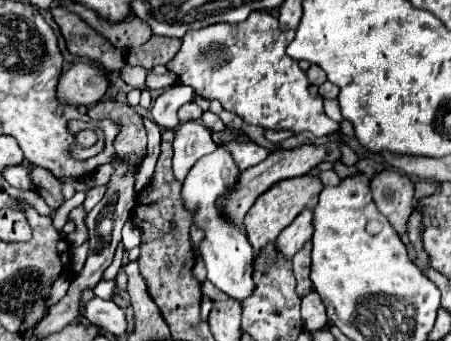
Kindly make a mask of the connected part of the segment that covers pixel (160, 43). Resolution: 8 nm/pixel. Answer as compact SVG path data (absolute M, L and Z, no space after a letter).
M153 35L145 45L137 49L129 49L125 53L127 65L139 65L145 69L153 69L155 65L167 65L175 53L181 47L181 39L171 39L171 37L159 37Z

